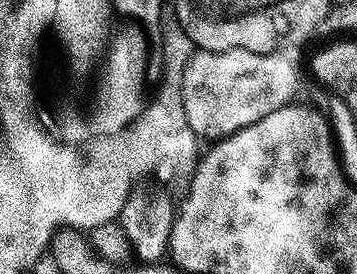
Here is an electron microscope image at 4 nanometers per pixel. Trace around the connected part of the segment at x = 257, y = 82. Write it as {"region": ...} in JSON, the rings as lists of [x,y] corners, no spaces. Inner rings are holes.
{"region":[[[202,49],[194,52],[189,58],[181,80],[181,98],[183,111],[191,131],[198,138],[220,139],[230,137],[243,127],[251,127],[251,123],[259,123],[263,115],[271,115],[271,111],[279,111],[279,107],[290,104],[297,93],[297,65],[285,54],[285,51],[272,53],[256,53],[232,49],[231,51],[207,51]]]}

